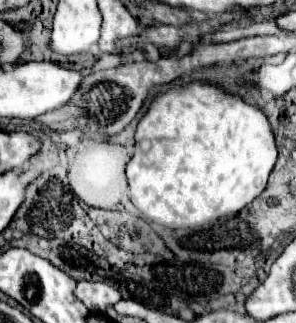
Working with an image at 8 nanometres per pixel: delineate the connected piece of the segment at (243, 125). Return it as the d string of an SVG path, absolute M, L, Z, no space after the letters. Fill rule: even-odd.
M192 80L158 92L146 114L138 120L134 138L134 156L126 166L130 200L144 218L166 228L204 226L222 216L240 212L264 192L278 158L268 116L258 106L248 104L210 80Z

